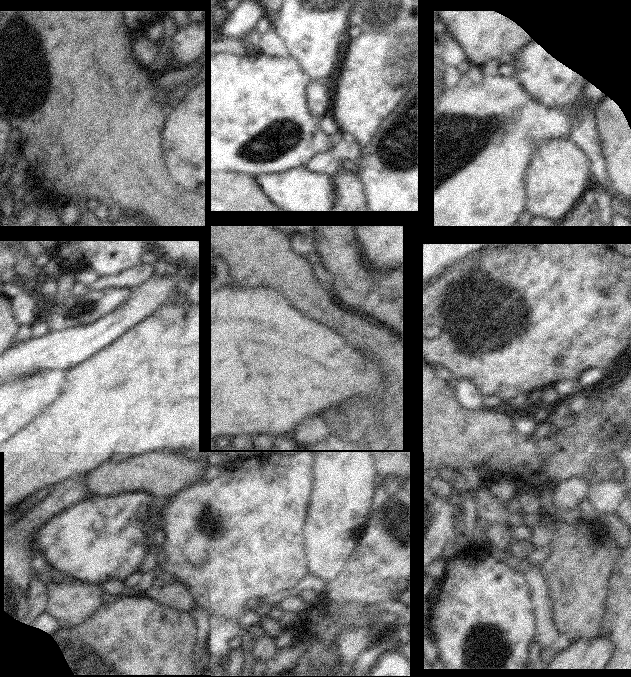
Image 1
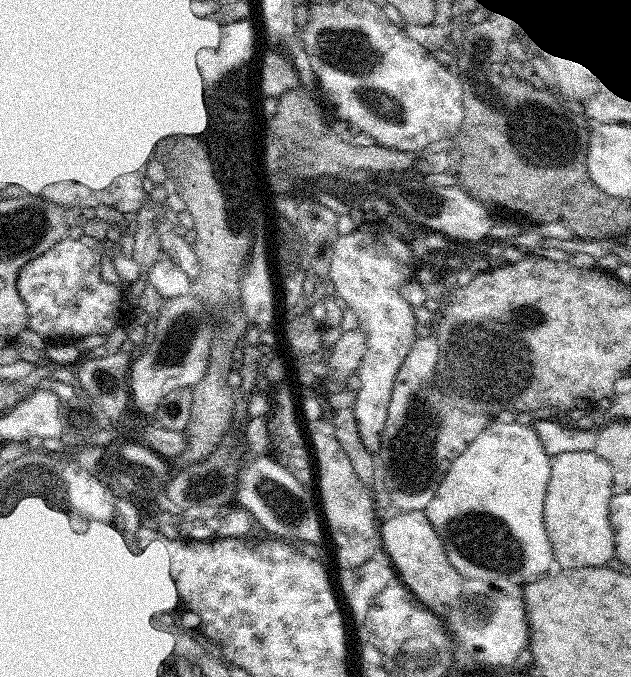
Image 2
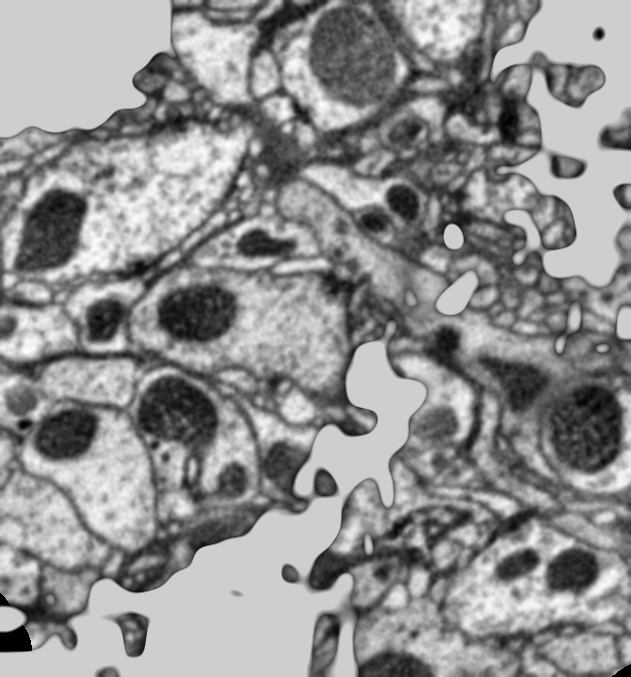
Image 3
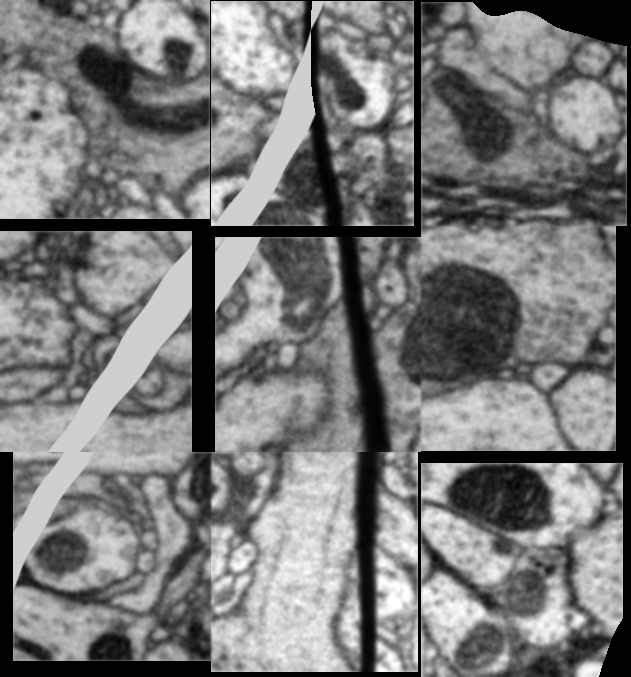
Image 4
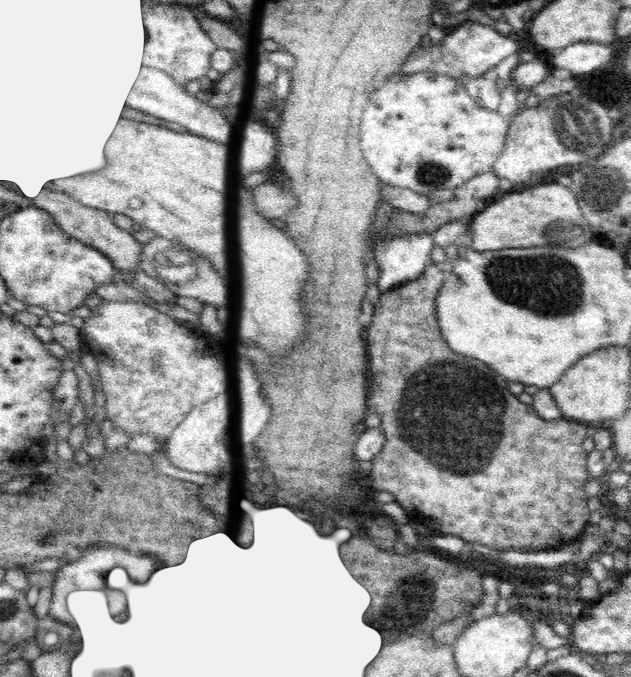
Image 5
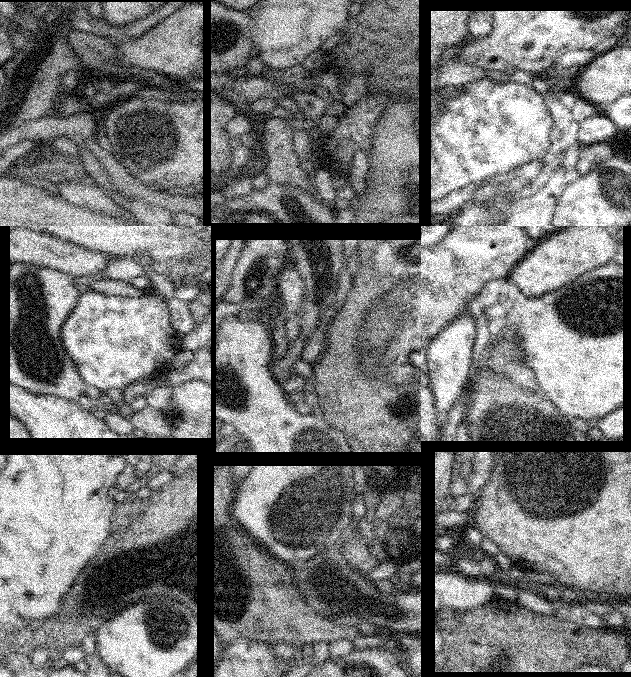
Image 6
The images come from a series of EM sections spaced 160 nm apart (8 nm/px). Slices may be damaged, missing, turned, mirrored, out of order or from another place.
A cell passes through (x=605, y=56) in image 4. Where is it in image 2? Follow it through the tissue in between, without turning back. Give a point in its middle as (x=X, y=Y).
(x=612, y=109)

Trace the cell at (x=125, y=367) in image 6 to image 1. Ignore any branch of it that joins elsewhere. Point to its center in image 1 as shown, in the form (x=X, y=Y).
(x=99, y=539)

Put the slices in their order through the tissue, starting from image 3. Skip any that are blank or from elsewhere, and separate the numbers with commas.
3, 2, 6, 4, 5, 1

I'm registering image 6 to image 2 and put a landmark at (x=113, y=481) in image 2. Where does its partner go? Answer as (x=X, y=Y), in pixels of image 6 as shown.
(x=224, y=196)

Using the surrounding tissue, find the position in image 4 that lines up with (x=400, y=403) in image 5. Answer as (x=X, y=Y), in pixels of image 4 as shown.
(x=402, y=329)

